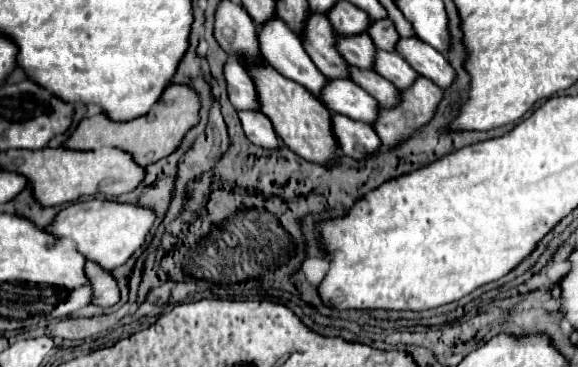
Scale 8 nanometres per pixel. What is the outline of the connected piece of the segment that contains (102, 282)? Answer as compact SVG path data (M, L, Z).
M87 261L85 273L89 273L89 279L93 281L93 303L95 305L109 307L119 301L121 297L119 285L111 271L101 269L101 265L97 265L95 261Z

